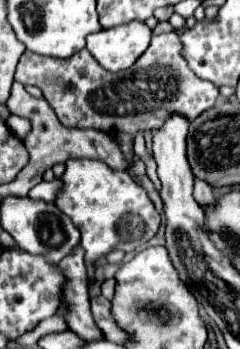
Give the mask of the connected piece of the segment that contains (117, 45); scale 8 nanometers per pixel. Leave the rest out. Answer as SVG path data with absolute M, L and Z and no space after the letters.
M129 21L89 35L87 49L107 71L123 71L143 55L151 35L153 31L145 21Z

